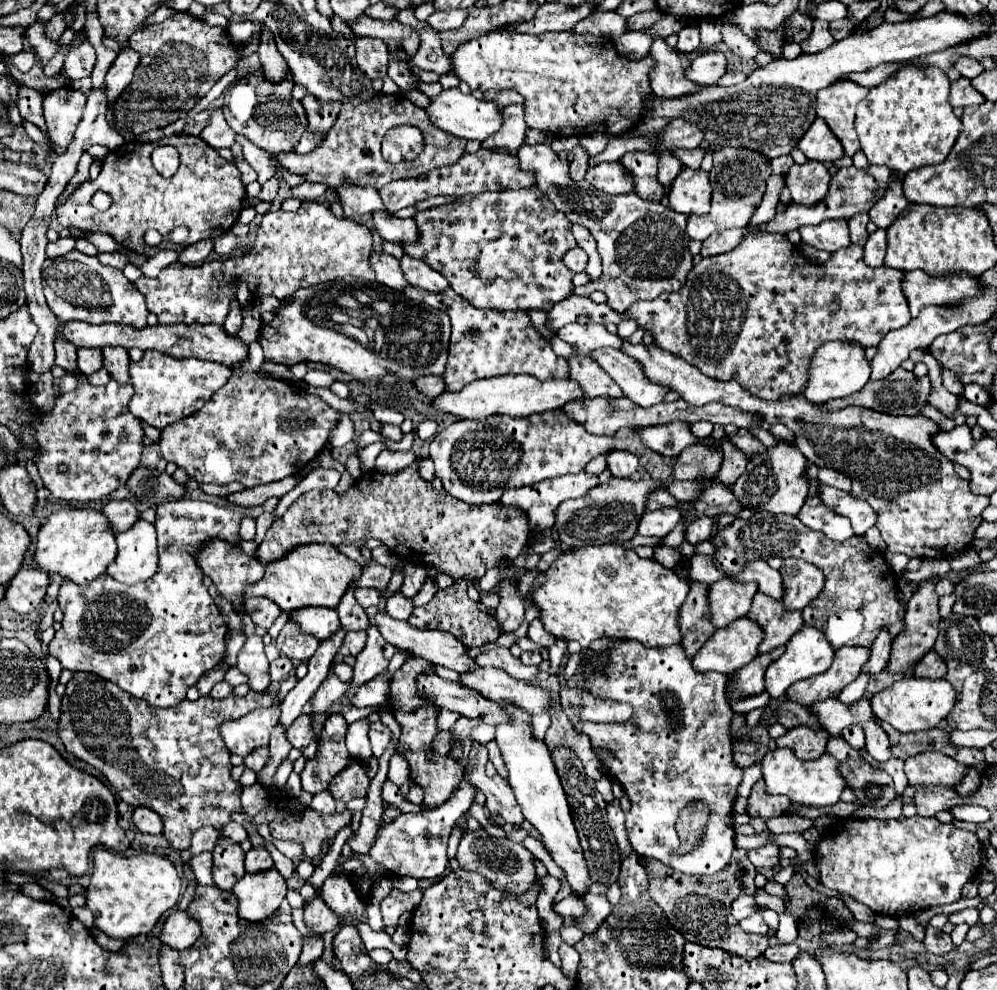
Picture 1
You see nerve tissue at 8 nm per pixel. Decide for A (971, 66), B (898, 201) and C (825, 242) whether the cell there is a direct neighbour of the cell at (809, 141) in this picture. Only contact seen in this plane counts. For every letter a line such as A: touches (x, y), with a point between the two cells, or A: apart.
A: apart
B: apart
C: apart

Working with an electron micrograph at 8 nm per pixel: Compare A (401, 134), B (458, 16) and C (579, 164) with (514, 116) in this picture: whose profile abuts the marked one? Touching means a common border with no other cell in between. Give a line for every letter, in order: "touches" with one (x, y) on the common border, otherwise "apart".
A: apart
B: apart
C: apart

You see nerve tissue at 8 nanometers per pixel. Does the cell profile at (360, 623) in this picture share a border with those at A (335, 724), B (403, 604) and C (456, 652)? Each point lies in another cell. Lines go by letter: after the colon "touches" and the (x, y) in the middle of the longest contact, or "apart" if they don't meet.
A: apart
B: apart
C: touches (367, 617)

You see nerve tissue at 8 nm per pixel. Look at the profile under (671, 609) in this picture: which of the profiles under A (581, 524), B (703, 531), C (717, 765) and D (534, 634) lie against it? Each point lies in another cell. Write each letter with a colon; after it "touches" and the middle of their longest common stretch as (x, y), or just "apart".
A: touches (598, 544)
B: apart
C: touches (628, 639)
D: touches (546, 629)

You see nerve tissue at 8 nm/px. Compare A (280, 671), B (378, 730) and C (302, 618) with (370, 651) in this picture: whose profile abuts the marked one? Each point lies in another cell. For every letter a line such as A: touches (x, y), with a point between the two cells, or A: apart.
A: apart
B: apart
C: apart

